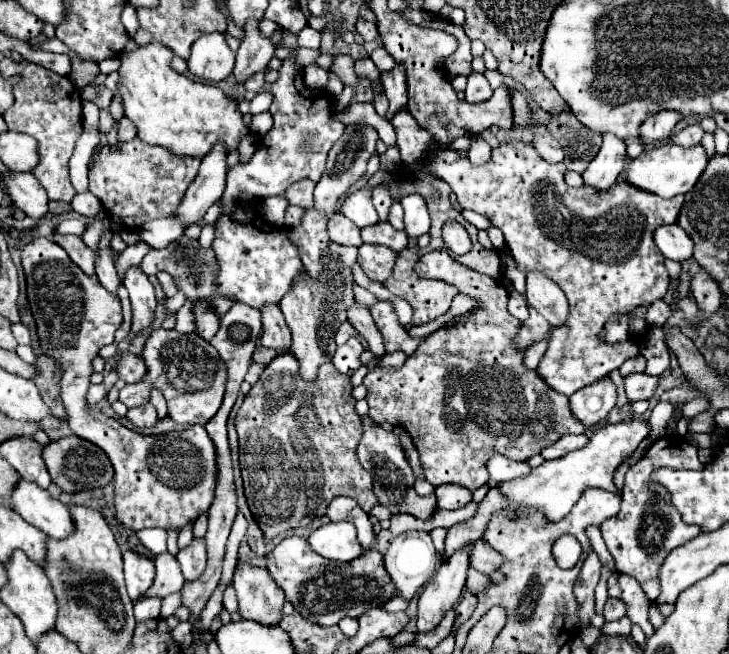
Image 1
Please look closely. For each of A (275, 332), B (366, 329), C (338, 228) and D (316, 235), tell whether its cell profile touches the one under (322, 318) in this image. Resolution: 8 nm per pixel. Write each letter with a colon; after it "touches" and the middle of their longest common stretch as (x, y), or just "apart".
A: touches (287, 326)
B: touches (347, 309)
C: touches (344, 244)
D: touches (320, 266)

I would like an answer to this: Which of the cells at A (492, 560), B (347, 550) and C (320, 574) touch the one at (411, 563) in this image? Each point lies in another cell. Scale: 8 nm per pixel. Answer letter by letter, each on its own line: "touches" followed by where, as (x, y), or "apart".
A: apart
B: apart
C: touches (388, 575)

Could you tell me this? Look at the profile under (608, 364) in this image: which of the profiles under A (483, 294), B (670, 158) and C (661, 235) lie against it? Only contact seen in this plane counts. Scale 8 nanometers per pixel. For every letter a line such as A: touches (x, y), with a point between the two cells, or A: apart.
A: touches (550, 386)
B: touches (652, 193)
C: touches (654, 240)

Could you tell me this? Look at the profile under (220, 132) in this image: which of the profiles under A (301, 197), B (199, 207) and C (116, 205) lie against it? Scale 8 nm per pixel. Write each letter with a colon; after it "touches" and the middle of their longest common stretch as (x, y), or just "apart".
A: apart
B: touches (214, 146)
C: touches (167, 149)

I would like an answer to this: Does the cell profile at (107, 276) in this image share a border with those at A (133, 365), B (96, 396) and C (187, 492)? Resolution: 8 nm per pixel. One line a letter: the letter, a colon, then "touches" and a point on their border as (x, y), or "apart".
A: apart
B: apart
C: touches (103, 285)

